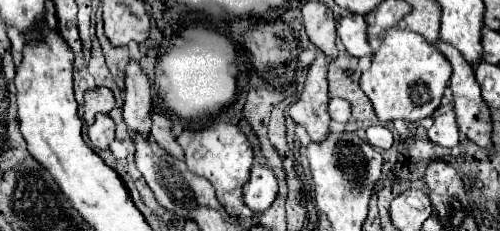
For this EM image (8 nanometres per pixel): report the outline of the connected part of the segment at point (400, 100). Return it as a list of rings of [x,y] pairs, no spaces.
[[[393,26],[385,30],[381,48],[373,54],[371,68],[363,72],[361,90],[371,100],[379,122],[391,122],[397,118],[415,122],[421,118],[429,118],[439,106],[449,76],[451,64],[433,44],[407,28],[399,30]]]

